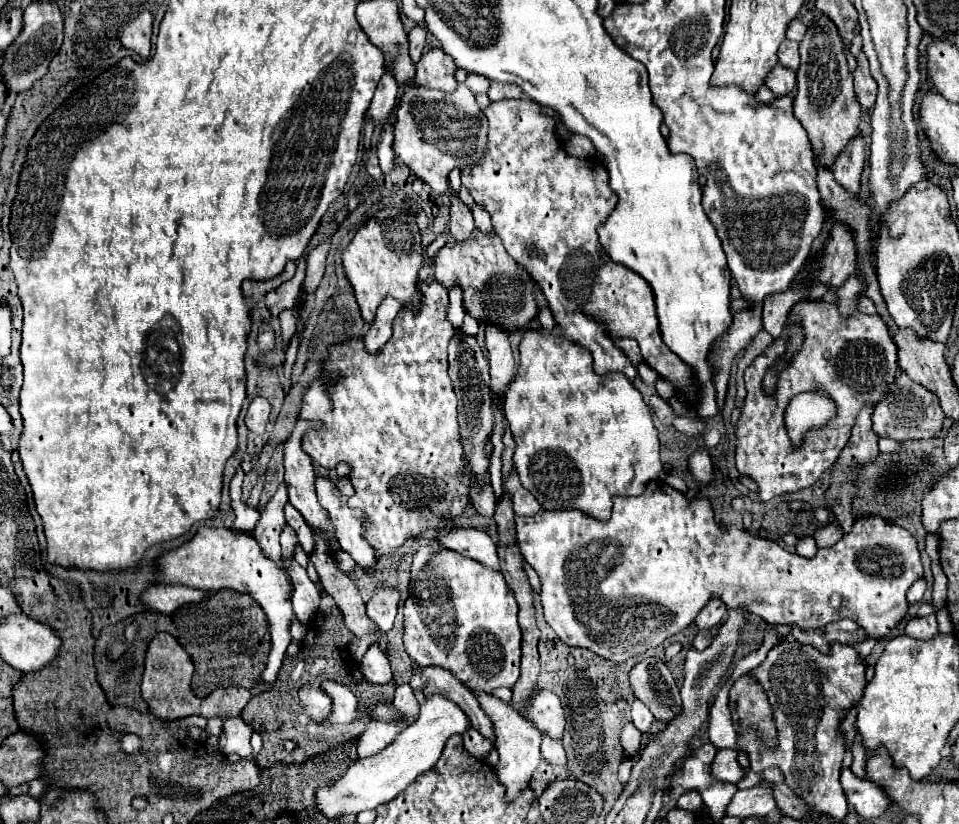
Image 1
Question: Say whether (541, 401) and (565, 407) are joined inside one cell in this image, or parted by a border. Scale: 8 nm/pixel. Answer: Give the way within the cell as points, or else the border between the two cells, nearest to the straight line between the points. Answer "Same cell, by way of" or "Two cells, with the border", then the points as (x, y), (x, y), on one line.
Same cell, by way of (549, 410)

